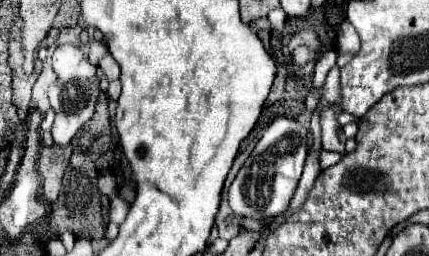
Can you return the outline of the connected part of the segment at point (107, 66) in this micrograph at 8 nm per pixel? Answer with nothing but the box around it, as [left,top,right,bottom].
[100,55,120,83]

